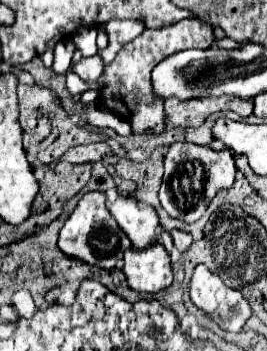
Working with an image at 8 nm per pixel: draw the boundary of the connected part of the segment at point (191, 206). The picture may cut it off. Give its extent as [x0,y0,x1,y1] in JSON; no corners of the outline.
[160,143,236,223]

